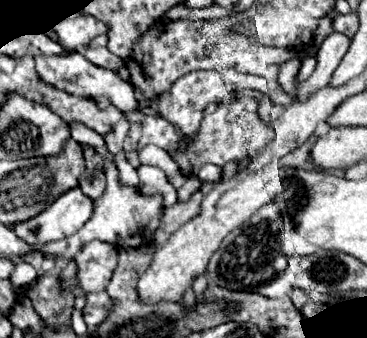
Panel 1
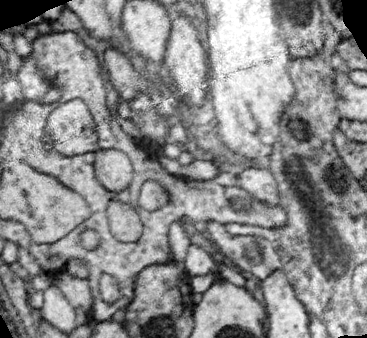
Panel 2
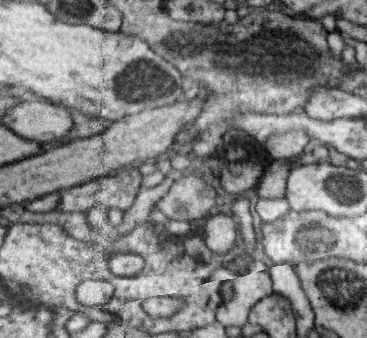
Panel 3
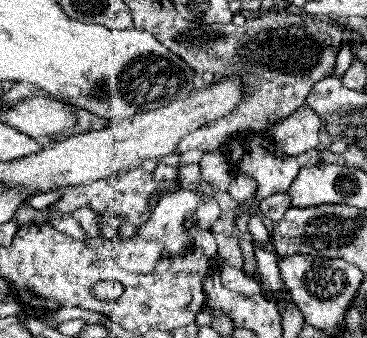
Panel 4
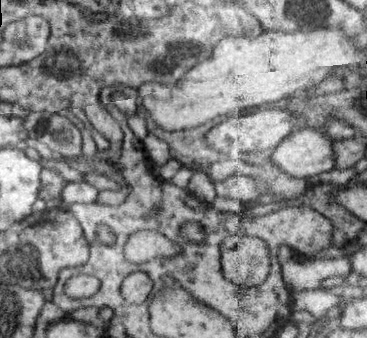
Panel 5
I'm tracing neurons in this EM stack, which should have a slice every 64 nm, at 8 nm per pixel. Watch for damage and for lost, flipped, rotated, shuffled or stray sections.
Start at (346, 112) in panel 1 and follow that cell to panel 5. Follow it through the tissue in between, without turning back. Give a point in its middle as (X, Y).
(307, 153)

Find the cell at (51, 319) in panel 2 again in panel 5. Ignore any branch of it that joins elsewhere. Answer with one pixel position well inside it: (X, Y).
(68, 335)

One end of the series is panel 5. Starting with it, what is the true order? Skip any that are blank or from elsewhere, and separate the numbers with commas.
5, 2, 3, 4, 1

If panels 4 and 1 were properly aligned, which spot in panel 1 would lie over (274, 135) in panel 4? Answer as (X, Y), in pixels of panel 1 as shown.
(115, 250)

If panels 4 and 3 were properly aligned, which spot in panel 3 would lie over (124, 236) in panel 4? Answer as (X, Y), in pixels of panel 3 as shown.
(113, 238)

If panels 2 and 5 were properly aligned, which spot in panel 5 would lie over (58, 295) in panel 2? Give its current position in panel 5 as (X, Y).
(96, 333)

